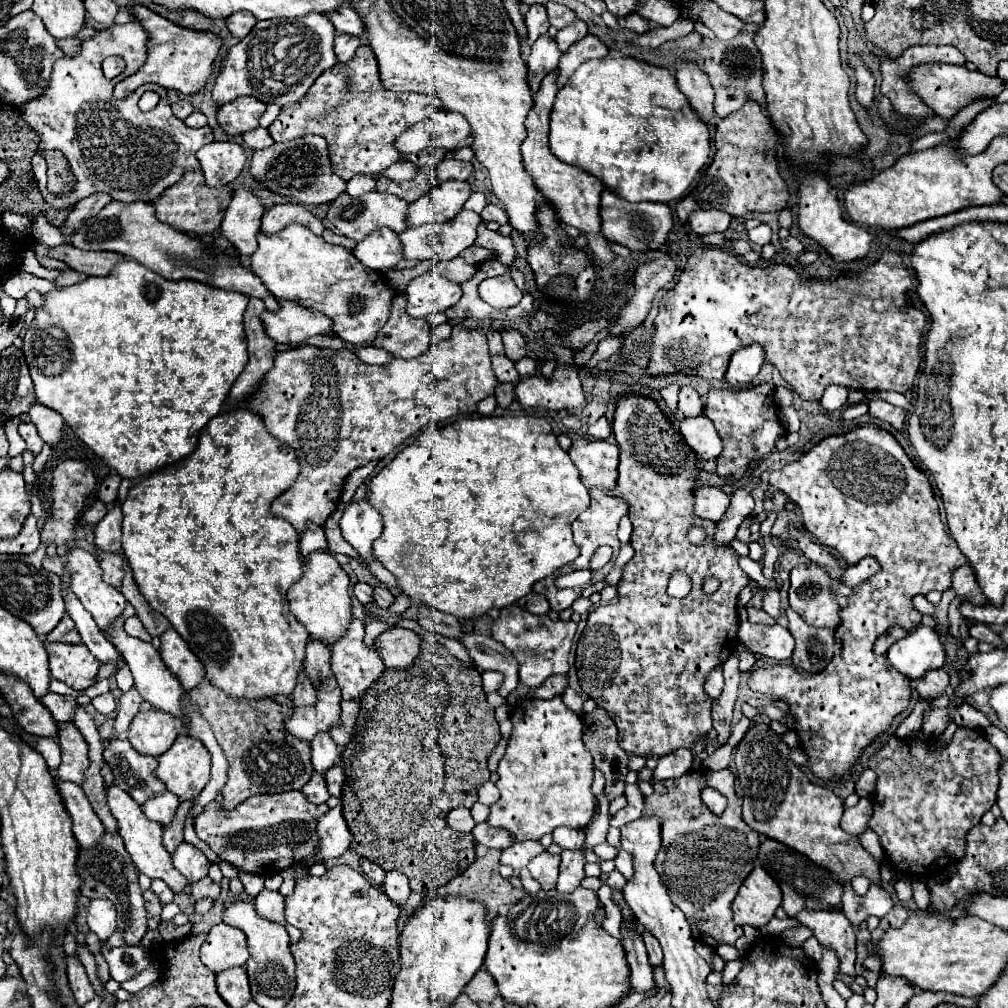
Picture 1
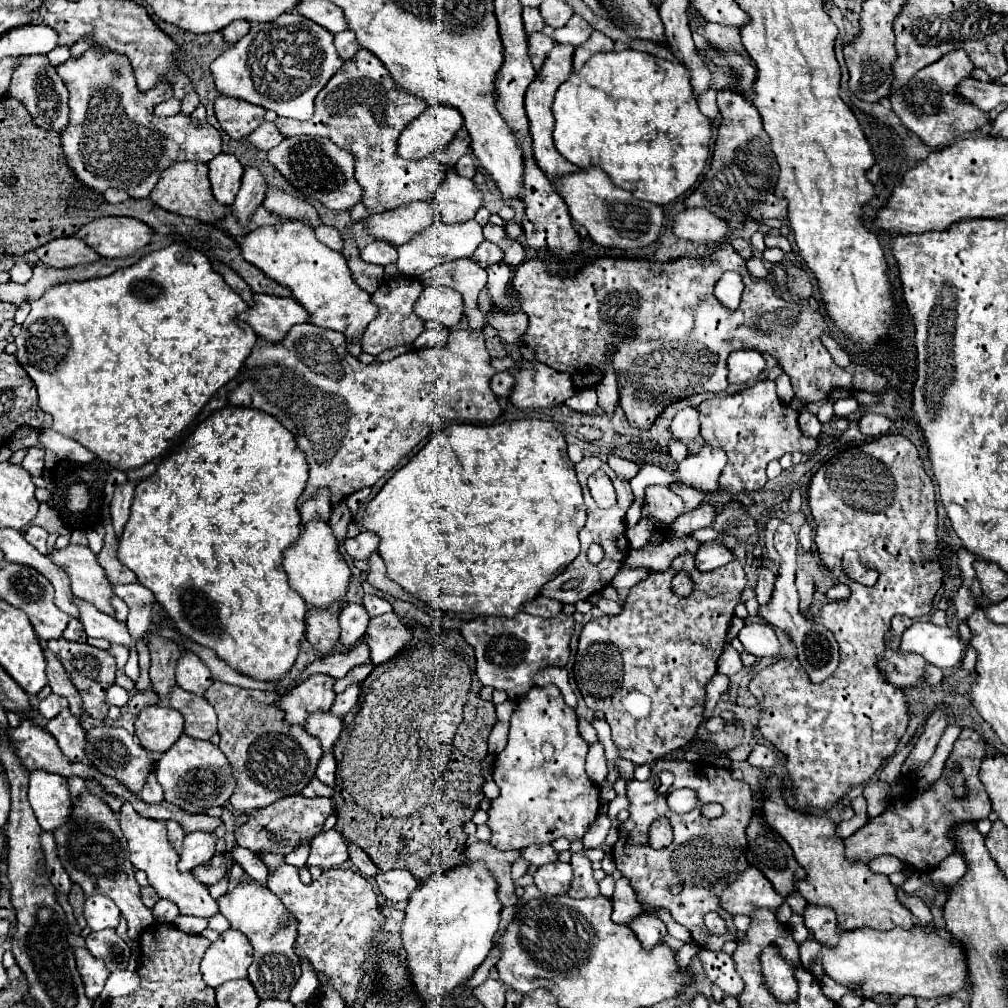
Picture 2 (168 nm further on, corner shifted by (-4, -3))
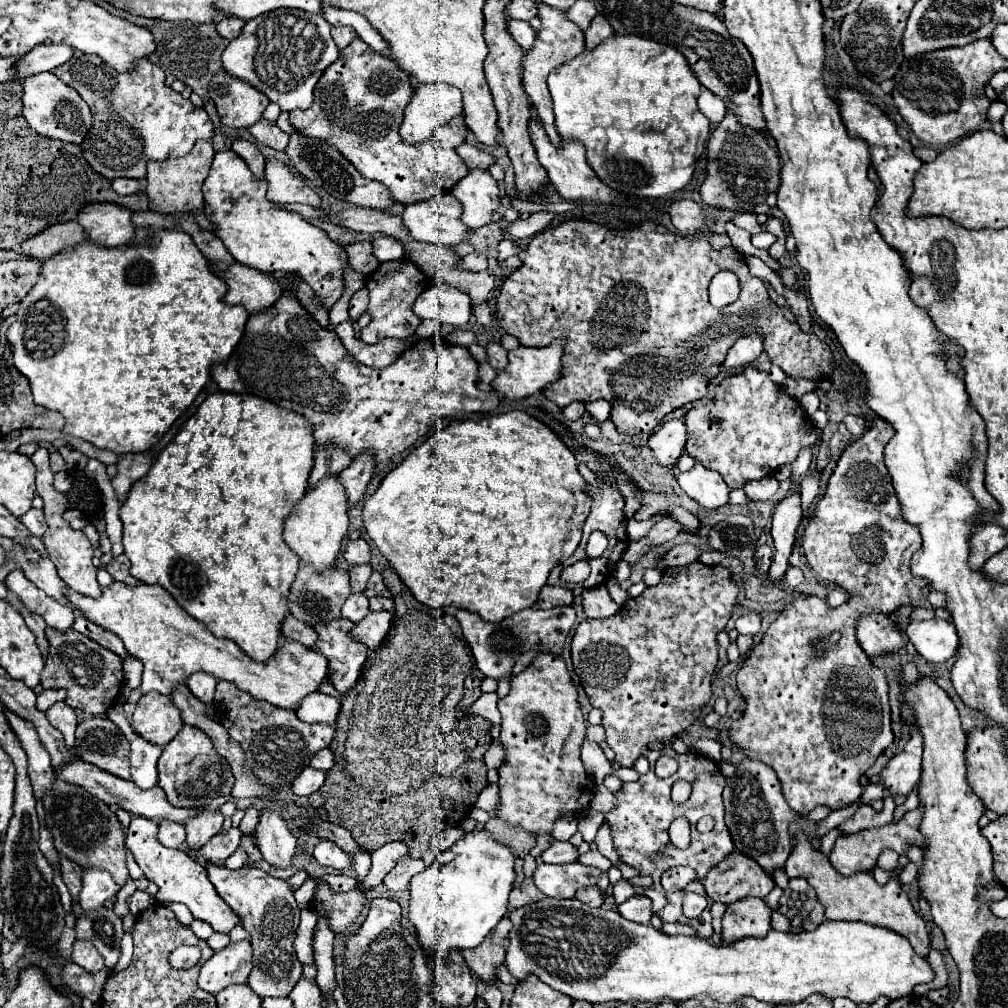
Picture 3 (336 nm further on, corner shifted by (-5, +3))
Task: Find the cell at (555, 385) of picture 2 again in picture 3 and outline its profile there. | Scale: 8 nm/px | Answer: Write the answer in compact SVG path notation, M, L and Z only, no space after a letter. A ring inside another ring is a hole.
M559 337L555 339L551 345L547 347L517 347L513 351L507 351L507 367L497 371L497 377L491 381L491 387L501 393L507 399L523 399L533 395L535 391L541 391L543 385L549 385L551 381L555 381L559 369L561 369L561 355L563 355L563 347L565 347L565 339Z

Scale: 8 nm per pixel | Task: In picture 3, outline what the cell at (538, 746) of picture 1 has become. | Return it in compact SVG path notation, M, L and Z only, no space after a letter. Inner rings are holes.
M537 653L537 657L533 659L533 663L521 671L519 675L513 675L511 679L511 691L507 697L499 699L499 711L501 711L501 743L507 751L507 763L503 763L499 767L499 791L501 791L501 805L495 813L499 813L499 817L503 817L505 821L511 821L511 823L517 823L521 827L525 827L527 831L533 831L533 833L549 833L551 827L553 827L553 821L557 817L561 817L565 811L575 811L575 813L581 813L585 809L589 809L589 801L593 797L593 791L591 791L591 781L587 779L587 773L583 769L583 763L581 763L581 743L585 739L585 719L583 719L583 713L581 713L581 707L579 707L579 701L577 701L577 689L575 685L571 683L571 675L565 667L565 661L559 657L559 655L553 655L553 653Z

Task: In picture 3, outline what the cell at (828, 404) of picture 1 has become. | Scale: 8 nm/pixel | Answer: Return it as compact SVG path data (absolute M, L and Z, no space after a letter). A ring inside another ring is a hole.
M811 391L811 393L805 393L803 397L799 397L799 405L803 407L803 411L805 411L807 415L815 413L815 411L819 409L819 397L817 397L817 393Z

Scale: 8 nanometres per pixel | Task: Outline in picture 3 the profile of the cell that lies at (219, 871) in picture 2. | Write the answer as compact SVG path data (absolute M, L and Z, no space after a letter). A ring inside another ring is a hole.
M227 829L227 831L219 831L213 839L207 841L207 845L203 845L197 853L201 861L215 861L215 863L225 863L225 859L239 847L241 843L241 829Z

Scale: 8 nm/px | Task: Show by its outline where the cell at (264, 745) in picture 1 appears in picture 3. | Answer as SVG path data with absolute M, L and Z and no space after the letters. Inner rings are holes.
M227 681L217 683L215 713L229 737L243 747L253 773L261 781L275 787L289 785L305 767L309 767L311 755L317 749L329 747L335 737L335 727L325 723L303 723L297 719L295 711L281 709L265 701L255 701Z

